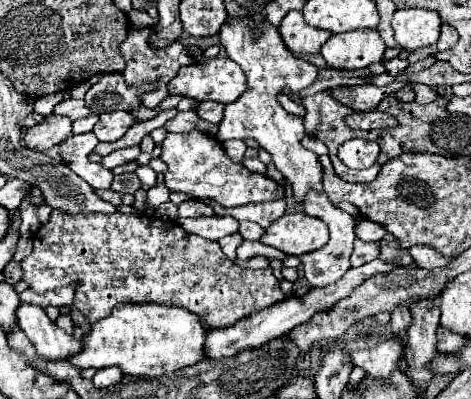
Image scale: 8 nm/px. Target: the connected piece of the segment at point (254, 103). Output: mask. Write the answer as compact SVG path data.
M231 18L221 26L219 32L219 42L227 52L227 58L237 62L245 76L247 76L247 86L249 90L237 100L225 106L225 118L219 126L217 138L221 142L231 140L231 138L253 138L263 146L271 158L277 170L291 182L293 188L293 198L295 202L303 204L305 196L309 190L323 192L323 182L321 182L321 162L315 152L307 150L301 146L301 138L305 136L305 126L303 126L303 116L293 116L281 108L277 102L277 94L283 92L283 86L289 86L293 94L301 92L302 89L311 86L317 80L317 66L295 58L287 46L281 42L281 36L277 34L275 26L269 26L269 22L261 22L261 38L253 38L253 18Z

